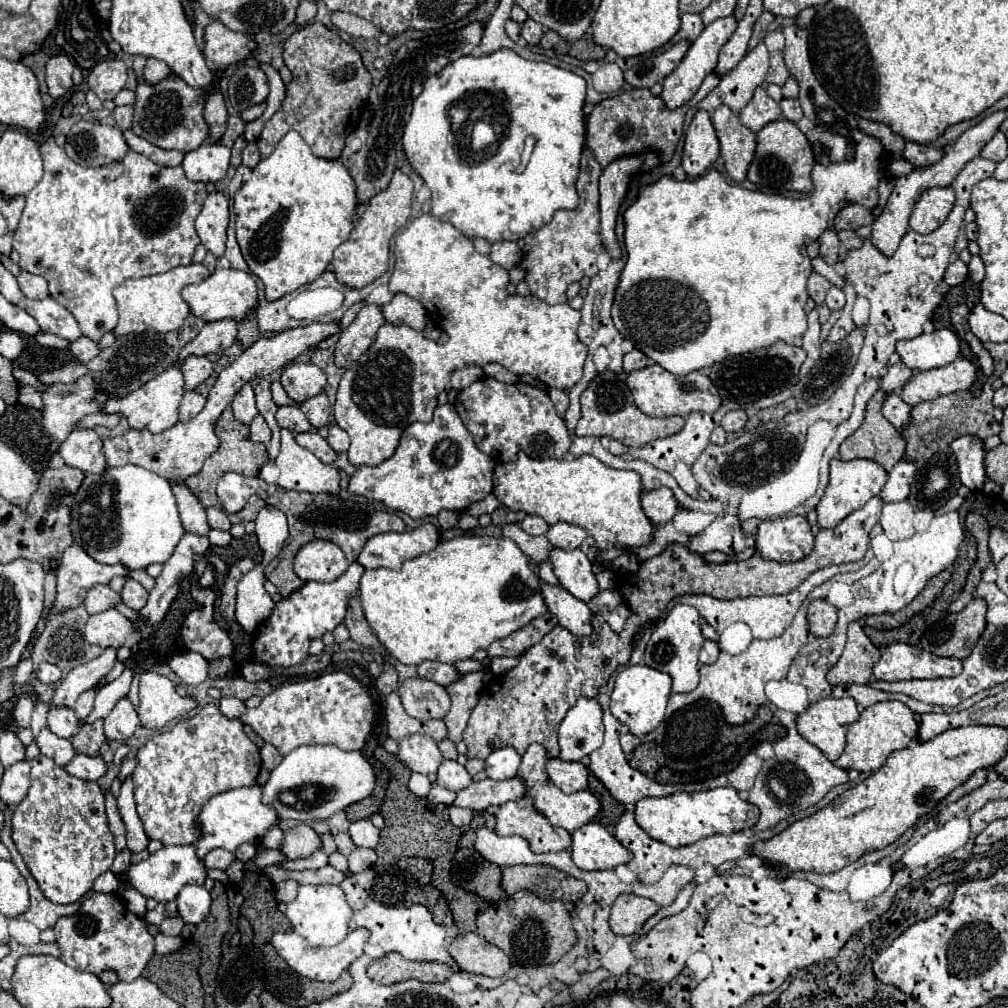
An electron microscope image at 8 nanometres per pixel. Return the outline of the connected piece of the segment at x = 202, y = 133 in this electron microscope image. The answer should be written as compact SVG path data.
M139 79L137 83L137 101L135 101L135 117L133 117L133 133L147 139L149 143L161 149L177 149L177 151L193 151L207 139L207 123L203 121L203 89L189 87L183 79L175 79L175 85L169 87L151 87Z

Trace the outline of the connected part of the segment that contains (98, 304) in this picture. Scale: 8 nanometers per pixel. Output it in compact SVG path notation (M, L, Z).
M53 137L43 139L39 151L43 155L45 175L37 187L27 193L27 205L15 229L13 249L21 257L19 267L33 275L43 275L49 283L51 297L73 313L81 333L99 341L117 325L117 305L111 293L117 285L131 277L165 273L193 261L193 251L199 245L195 217L203 207L207 191L203 183L187 181L183 167L161 167L131 149L121 161L103 167L77 165Z

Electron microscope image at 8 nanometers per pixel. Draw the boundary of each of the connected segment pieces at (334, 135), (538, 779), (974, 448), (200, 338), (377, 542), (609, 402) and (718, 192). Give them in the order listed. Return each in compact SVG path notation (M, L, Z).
M311 23L295 31L285 41L283 61L291 71L291 81L285 83L287 97L281 109L263 127L259 137L261 155L269 157L281 137L287 133L285 129L293 129L305 139L315 157L341 159L345 139L359 127L363 107L373 85L361 55L353 45L345 43L323 23Z
M533 743L527 753L521 759L521 765L517 769L517 777L523 781L525 785L525 797L533 799L533 807L535 811L539 811L541 815L545 815L549 819L551 825L559 825L563 829L567 829L569 833L573 833L577 827L583 827L585 823L591 821L591 817L597 815L599 811L599 801L595 795L591 795L589 791L577 791L577 793L563 793L559 787L555 787L547 773L545 773L545 749L537 743Z
M965 435L965 437L955 439L951 443L951 449L955 451L955 457L959 463L961 483L965 487L969 487L971 491L983 489L983 481L985 481L983 457L985 457L985 451L981 447L981 441L971 437L971 435Z
M221 319L221 321L211 321L207 323L199 335L187 343L181 349L179 355L179 363L187 357L187 355L209 355L209 353L223 353L225 349L229 349L237 337L237 321L235 319Z
M431 523L405 533L379 533L373 535L361 549L357 563L365 569L399 569L405 559L431 551L439 543L439 531Z
M601 371L597 377L589 383L589 387L581 393L581 419L575 427L575 433L579 437L595 435L595 437L611 437L621 441L627 447L643 447L655 439L665 439L669 435L675 435L683 427L683 417L663 417L653 419L645 413L641 413L631 397L631 391L623 383L621 377L617 377L611 371Z
M851 125L849 143L853 147L851 161L831 161L829 165L815 161L811 171L813 193L803 199L743 189L729 183L717 169L685 181L663 175L653 185L639 187L637 199L623 215L627 263L611 309L617 331L673 375L687 375L711 367L729 355L751 353L777 341L793 343L801 337L807 329L803 307L809 295L805 281L813 271L811 259L803 249L829 227L841 201L847 199L873 209L879 199L879 181L887 175L883 145L877 137Z

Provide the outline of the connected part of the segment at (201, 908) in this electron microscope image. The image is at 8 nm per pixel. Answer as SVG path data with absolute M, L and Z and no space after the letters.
M185 885L177 895L177 911L185 923L201 923L211 905L211 895L203 885Z

